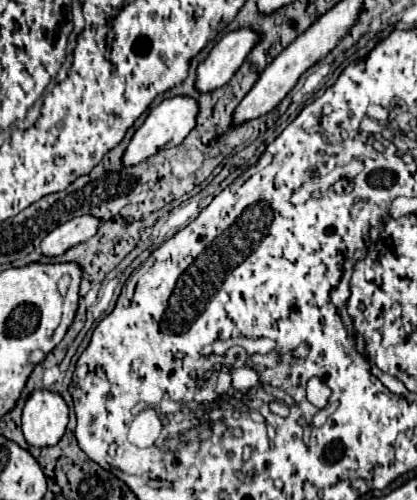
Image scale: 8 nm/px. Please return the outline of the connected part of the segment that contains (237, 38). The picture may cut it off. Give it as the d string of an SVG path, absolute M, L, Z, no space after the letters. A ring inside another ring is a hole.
M239 28L227 32L199 64L197 70L197 88L201 92L211 92L215 88L225 86L231 76L241 68L245 58L249 56L251 48L261 40L261 34L253 28Z

